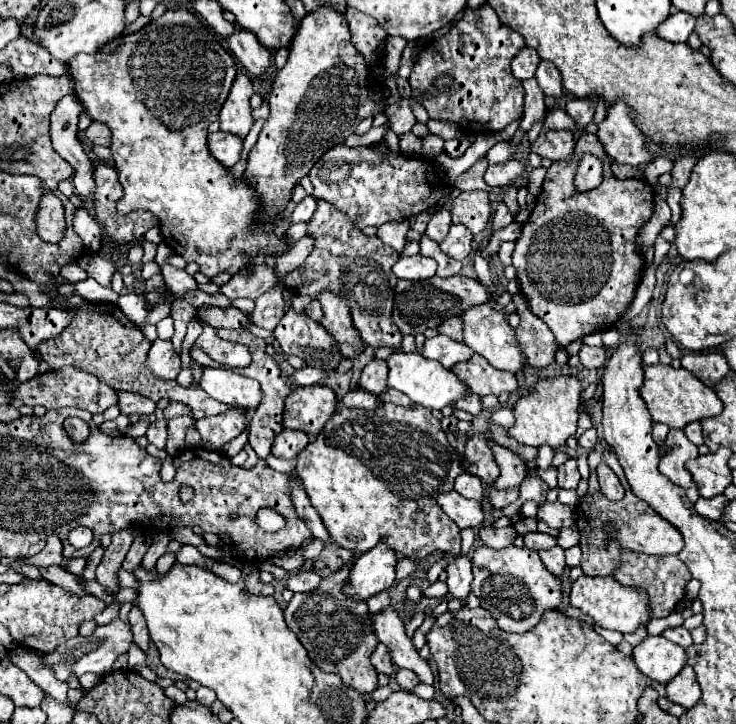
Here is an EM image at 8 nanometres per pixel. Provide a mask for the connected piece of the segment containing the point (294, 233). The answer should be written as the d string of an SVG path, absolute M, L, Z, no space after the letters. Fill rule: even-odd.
M302 222L290 226L286 233L288 235L288 243L290 243L290 247L292 247L294 243L306 235L307 226L308 222Z

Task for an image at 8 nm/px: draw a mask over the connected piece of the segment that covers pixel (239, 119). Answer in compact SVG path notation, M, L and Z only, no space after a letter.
M240 71L232 83L228 99L220 109L220 129L228 133L236 133L238 137L246 137L254 119L250 115L250 97L252 97L252 81L250 77Z

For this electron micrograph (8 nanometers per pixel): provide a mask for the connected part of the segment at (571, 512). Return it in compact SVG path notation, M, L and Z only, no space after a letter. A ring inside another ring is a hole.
M546 501L546 503L538 505L536 519L544 521L546 525L550 525L554 529L564 529L564 527L570 527L576 521L576 509L560 503L560 501L554 501L554 503Z

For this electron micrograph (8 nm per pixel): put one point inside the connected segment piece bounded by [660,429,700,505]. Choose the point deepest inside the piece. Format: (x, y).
(676, 450)

